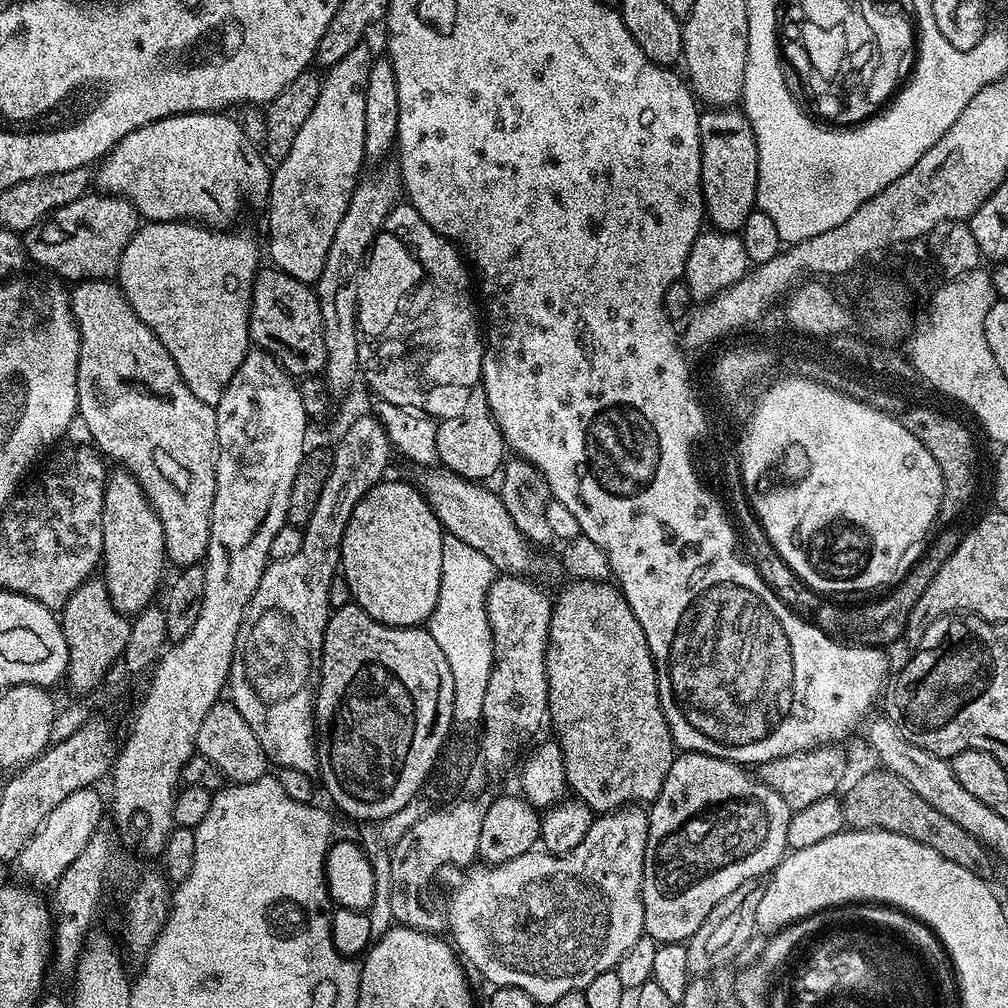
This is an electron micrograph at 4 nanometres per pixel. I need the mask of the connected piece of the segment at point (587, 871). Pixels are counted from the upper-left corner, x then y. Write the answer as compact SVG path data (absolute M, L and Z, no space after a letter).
M625 806L597 815L582 842L564 855L531 850L500 864L489 866L480 862L463 870L449 871L452 893L448 896L446 924L452 927L451 939L463 959L469 965L472 963L489 980L489 985L526 990L540 1006L550 1006L562 994L583 990L598 974L613 971L626 950L644 935L640 891L648 812L640 808L643 807Z

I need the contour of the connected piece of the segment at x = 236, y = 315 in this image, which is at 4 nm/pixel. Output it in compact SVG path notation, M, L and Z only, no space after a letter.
M158 220L145 223L137 228L136 233L132 235L126 250L122 250L120 265L117 266L114 273L121 292L130 302L135 316L142 322L146 322L146 326L156 335L158 342L162 342L162 346L170 354L170 358L174 358L174 366L178 366L180 376L186 382L186 386L190 386L190 392L202 402L213 406L218 403L230 382L230 378L234 378L234 374L238 374L238 366L242 366L242 358L246 358L250 347L248 323L252 309L252 287L261 264L260 252L256 249L256 244L250 237L243 236L240 232L231 236L228 230L213 230L211 227L201 226L196 222L181 222L179 220Z

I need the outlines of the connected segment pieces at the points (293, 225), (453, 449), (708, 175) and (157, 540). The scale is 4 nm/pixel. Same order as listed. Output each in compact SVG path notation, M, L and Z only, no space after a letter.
M359 46L350 50L332 68L327 69L320 86L320 93L314 104L314 110L310 112L310 118L306 118L306 122L302 124L302 130L298 130L298 134L294 136L294 146L290 146L286 158L275 165L272 173L272 188L268 191L266 197L266 203L268 203L268 252L272 255L271 263L282 269L286 274L290 274L290 278L298 278L303 284L309 286L315 285L316 280L322 274L322 266L326 266L326 254L330 254L330 242L334 242L334 234L338 234L338 222L342 222L342 218L350 206L350 198L362 179L360 167L365 167L366 164L364 159L364 147L366 146L366 82L370 82L373 59L374 53L370 49L366 46Z
M483 386L470 390L470 399L466 401L462 414L454 414L454 418L446 418L436 425L437 461L449 472L467 480L488 482L492 475L495 477L505 463L504 452L506 453L504 435L492 416Z
M732 110L727 113L729 132L712 132L703 137L700 142L700 185L704 191L704 210L706 213L706 220L715 231L718 232L734 232L739 233L741 226L746 222L746 218L750 218L750 214L757 211L756 207L756 191L758 190L758 148L756 146L756 139L752 133L751 128L748 127L747 116L741 114L739 111Z
M127 470L109 471L108 483L104 485L102 546L102 579L114 606L125 614L138 614L149 607L164 576L164 531L148 495Z

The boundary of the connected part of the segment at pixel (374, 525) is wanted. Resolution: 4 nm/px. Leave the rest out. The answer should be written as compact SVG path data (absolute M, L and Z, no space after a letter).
M385 479L383 482L376 484L366 495L360 499L358 506L354 506L354 510L350 514L350 522L346 526L346 534L340 543L340 567L344 580L350 586L352 591L352 599L359 604L362 610L366 610L366 614L370 614L370 618L374 618L383 624L389 624L391 628L415 628L423 625L432 617L434 606L438 602L438 590L442 582L442 542L445 538L445 531L440 526L440 519L432 513L432 508L424 499L419 487L403 484L400 480Z

